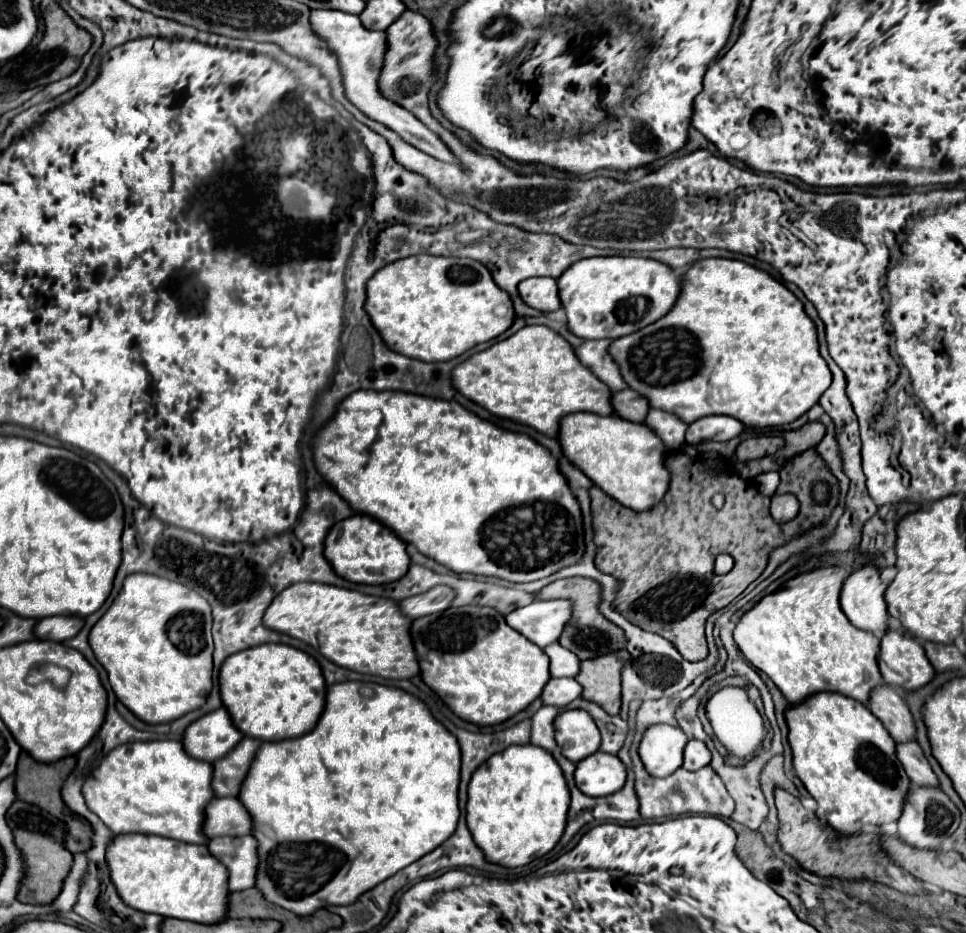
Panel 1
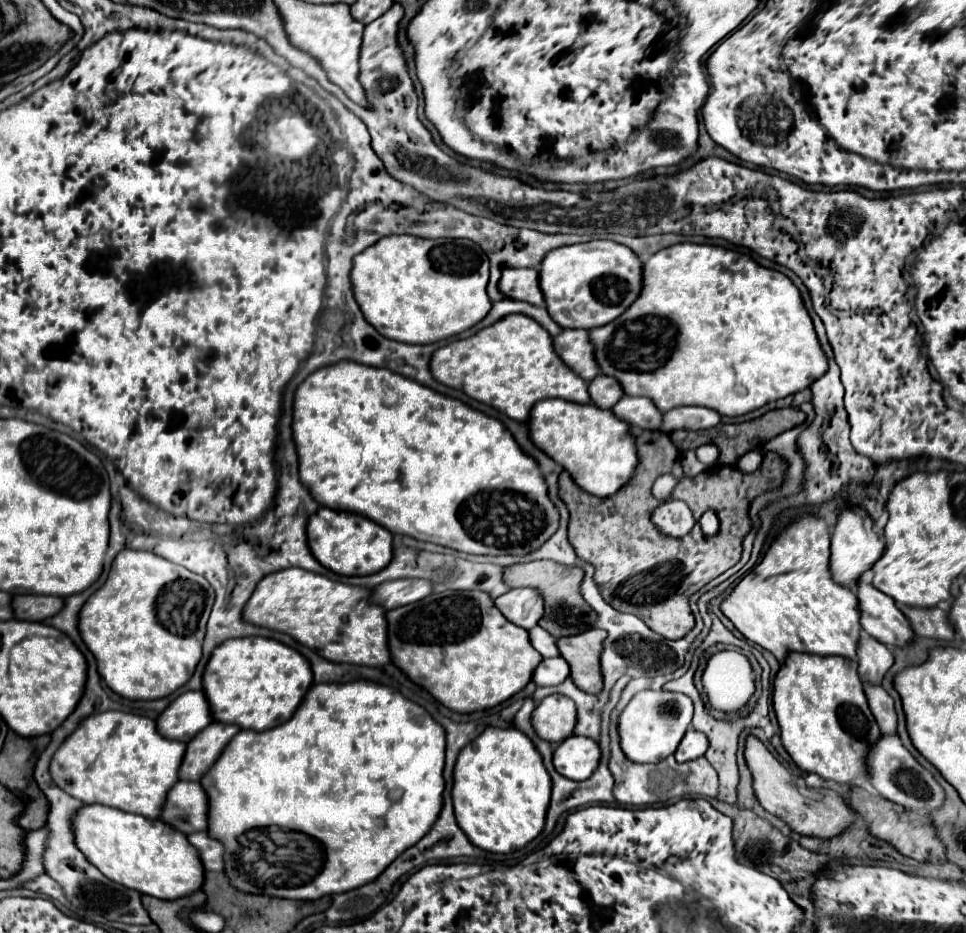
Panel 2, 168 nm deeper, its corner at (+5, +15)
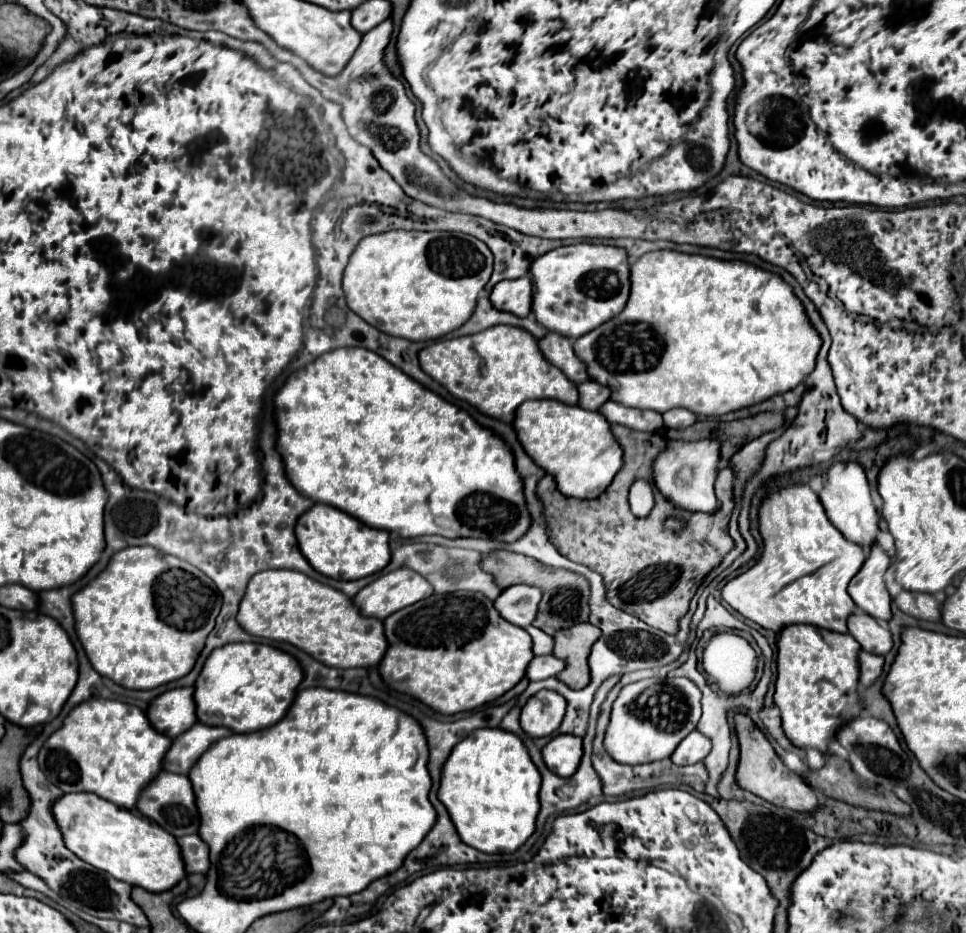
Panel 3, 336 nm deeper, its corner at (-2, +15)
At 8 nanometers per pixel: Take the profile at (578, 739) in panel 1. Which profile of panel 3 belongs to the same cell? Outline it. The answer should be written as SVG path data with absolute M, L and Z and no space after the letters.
M540 691L524 705L520 725L530 737L550 737L566 715L566 699L556 691Z

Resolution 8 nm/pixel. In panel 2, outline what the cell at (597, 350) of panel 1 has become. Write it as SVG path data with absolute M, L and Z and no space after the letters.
M583 329L561 331L557 337L553 337L553 349L565 361L565 365L587 383L599 375L599 367L595 365L593 357L593 345L589 343L587 331Z

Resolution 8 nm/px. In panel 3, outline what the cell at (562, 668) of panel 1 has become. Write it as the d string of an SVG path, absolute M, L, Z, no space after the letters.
M528 627L526 629L528 633L530 633L530 637L532 637L532 651L536 653L536 655L550 655L552 651L554 651L554 637L550 637L550 635L546 635L546 633L542 633L540 629L536 629L536 627Z

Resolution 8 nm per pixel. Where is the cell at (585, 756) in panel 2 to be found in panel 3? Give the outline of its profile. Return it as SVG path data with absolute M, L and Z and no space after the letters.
M556 735L544 749L544 761L552 773L558 777L572 777L582 761L582 737L574 735Z

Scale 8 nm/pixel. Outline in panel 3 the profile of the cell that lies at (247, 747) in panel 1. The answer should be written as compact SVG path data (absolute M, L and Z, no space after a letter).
M194 725L194 729L182 733L182 737L174 739L170 753L166 753L164 771L188 775L190 769L198 763L198 759L220 739L232 735L226 727L210 727L210 725Z

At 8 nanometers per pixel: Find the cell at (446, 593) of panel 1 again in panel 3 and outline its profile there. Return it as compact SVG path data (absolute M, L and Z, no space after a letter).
M402 567L380 575L376 581L366 585L362 591L358 591L354 603L358 603L362 615L386 619L394 611L414 605L432 593L432 585L422 575Z

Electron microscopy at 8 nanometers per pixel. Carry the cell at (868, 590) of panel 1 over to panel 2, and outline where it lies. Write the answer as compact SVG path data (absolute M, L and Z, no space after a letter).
M851 507L851 509L843 509L837 517L835 527L831 529L831 573L835 577L835 581L839 581L841 585L849 587L851 591L855 591L855 581L873 567L873 563L881 557L883 553L883 541L879 539L879 535L873 529L873 521L867 515L867 511L863 507Z

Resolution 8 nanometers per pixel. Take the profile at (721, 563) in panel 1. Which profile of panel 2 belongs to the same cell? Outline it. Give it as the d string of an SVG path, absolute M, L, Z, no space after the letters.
M705 511L699 520L699 523L706 537L712 537L719 529L719 520L713 511Z

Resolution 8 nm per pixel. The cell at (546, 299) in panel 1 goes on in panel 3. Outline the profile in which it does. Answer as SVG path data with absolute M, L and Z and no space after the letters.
M528 275L500 281L490 293L490 301L496 309L510 311L518 317L528 317L532 313L532 299L534 299L534 283Z

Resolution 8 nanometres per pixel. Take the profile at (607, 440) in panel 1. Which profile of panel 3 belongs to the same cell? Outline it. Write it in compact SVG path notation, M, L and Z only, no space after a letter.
M550 399L526 401L518 407L514 429L526 453L552 473L562 493L570 497L600 497L622 469L622 447L600 411L588 411L580 405L562 405L560 401Z

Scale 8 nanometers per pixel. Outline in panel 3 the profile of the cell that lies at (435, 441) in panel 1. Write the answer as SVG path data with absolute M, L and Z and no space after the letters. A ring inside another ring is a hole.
M338 349L334 353L324 353L318 361L312 361L312 365L308 365L306 369L290 377L286 385L276 393L274 403L276 403L276 417L278 417L278 451L286 461L286 475L302 495L310 497L316 503L332 505L356 517L364 525L396 531L404 539L420 537L420 535L440 535L448 539L476 537L476 539L494 539L498 543L514 543L522 539L532 525L528 505L524 499L524 483L520 473L516 471L512 447L492 429L478 425L464 409L444 401L438 393L426 389L412 377L406 377L406 373L402 373L398 367L390 365L386 359L378 357L376 353L370 353L368 349ZM440 519L448 521L448 525L446 527L436 525L436 521Z

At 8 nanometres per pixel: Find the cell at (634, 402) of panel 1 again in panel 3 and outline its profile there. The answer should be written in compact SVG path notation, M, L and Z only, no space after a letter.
M586 381L582 385L578 385L578 393L580 393L580 405L584 409L592 409L598 411L608 399L610 399L610 387L600 385L596 381Z

